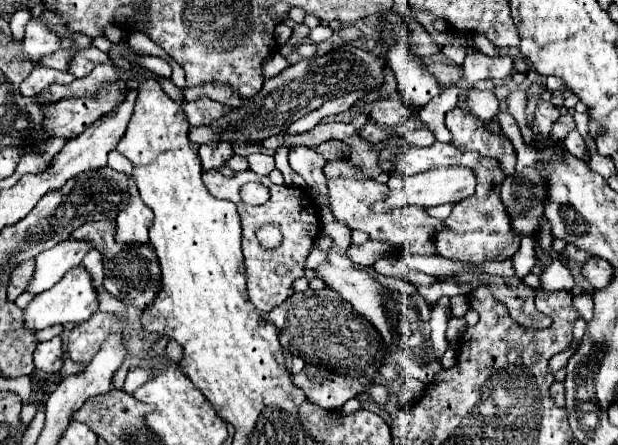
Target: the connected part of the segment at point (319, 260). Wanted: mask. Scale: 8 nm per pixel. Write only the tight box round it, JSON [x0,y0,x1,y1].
[306,241,327,269]

